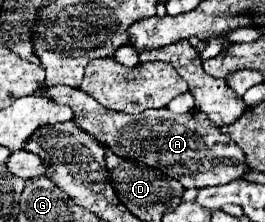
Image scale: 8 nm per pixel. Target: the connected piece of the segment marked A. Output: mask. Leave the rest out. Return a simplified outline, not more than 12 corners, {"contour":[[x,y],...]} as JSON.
{"contour":[[80,88],[40,92],[114,154],[184,188],[244,176],[244,152],[204,112],[136,116]]}

